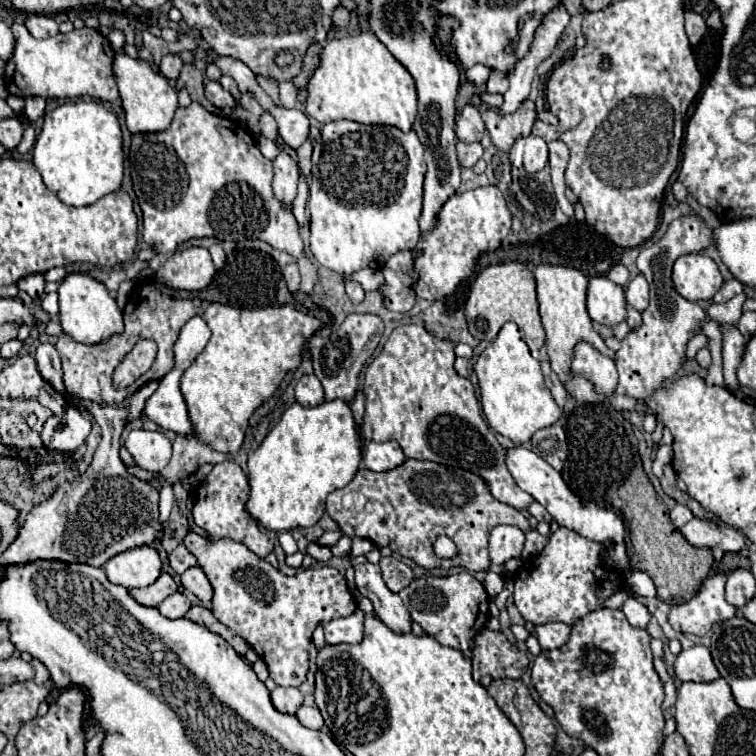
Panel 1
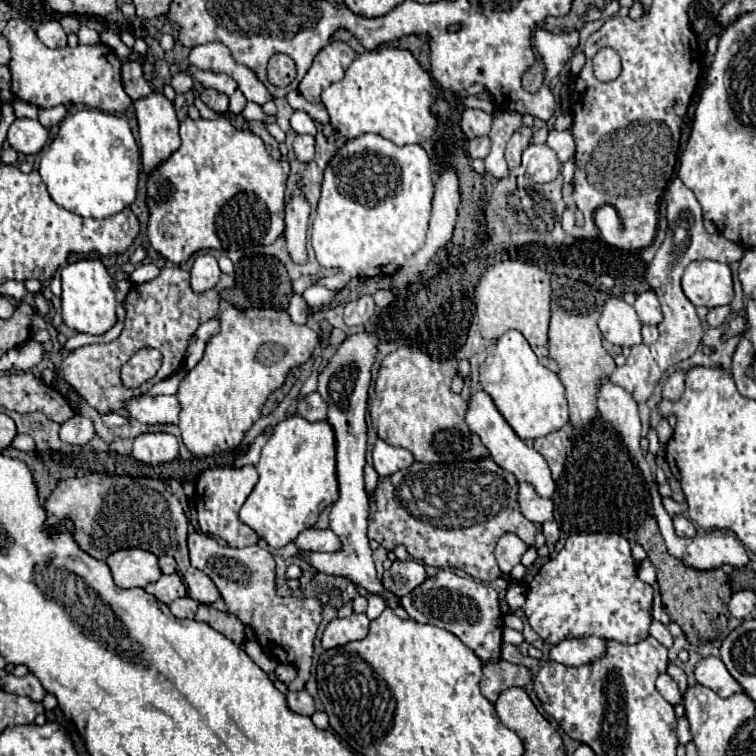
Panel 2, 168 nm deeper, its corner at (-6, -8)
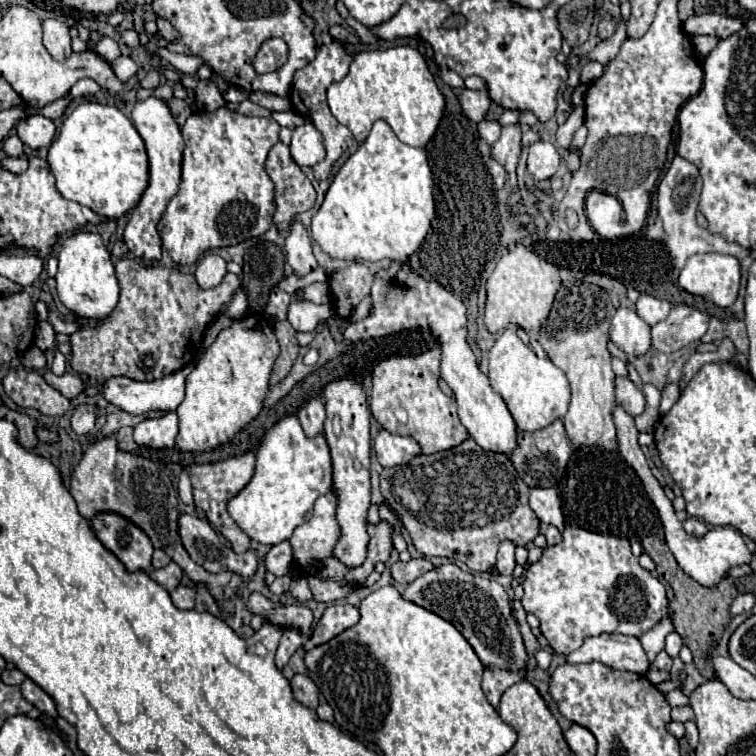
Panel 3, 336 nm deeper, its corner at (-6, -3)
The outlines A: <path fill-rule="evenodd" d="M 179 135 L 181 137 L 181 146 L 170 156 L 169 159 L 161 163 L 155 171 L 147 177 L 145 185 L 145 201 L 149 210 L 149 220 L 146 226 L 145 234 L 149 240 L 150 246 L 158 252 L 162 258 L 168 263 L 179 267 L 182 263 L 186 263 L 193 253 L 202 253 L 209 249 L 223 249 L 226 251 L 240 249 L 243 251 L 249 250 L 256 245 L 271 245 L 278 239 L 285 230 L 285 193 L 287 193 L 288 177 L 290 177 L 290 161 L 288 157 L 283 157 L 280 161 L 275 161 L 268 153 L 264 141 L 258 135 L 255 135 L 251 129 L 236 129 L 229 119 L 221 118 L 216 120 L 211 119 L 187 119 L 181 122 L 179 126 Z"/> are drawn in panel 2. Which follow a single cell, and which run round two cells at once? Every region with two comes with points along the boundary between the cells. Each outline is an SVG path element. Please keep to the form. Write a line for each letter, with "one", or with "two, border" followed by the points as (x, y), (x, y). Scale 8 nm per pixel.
A: one

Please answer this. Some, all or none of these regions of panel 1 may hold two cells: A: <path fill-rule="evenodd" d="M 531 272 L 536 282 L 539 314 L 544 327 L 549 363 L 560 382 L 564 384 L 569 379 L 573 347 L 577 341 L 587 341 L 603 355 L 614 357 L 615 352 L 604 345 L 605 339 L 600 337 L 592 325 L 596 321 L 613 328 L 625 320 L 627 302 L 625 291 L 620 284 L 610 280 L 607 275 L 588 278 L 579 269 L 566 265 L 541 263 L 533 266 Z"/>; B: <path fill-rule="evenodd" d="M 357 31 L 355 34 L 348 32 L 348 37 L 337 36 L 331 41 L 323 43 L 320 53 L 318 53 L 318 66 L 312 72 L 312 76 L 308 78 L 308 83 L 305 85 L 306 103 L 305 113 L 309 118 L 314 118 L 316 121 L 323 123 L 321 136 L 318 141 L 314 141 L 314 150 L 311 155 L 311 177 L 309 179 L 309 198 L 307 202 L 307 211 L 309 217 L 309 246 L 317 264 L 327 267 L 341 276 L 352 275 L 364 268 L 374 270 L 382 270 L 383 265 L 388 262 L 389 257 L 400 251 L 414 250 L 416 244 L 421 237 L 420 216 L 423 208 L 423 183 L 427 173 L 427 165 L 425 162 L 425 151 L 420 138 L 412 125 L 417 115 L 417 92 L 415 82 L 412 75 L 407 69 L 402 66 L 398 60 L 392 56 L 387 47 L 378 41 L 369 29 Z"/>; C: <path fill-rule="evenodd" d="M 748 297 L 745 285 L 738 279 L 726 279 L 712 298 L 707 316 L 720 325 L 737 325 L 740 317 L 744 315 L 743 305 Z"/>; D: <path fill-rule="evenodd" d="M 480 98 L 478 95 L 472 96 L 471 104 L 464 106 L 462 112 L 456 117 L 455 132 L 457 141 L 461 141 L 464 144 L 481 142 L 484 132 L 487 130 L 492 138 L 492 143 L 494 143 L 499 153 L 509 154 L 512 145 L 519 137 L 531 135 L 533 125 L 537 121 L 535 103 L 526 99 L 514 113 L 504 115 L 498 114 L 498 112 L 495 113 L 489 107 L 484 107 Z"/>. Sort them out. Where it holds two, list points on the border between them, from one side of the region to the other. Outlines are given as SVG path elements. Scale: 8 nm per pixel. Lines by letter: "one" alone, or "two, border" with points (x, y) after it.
A: two, border (589, 278), (585, 304), (586, 312), (593, 321)
B: two, border (324, 124), (330, 120), (347, 119), (364, 124), (390, 124), (405, 132), (411, 130)
C: two, border (746, 291), (735, 294), (722, 302), (711, 302)
D: two, border (471, 103), (481, 115), (486, 129)

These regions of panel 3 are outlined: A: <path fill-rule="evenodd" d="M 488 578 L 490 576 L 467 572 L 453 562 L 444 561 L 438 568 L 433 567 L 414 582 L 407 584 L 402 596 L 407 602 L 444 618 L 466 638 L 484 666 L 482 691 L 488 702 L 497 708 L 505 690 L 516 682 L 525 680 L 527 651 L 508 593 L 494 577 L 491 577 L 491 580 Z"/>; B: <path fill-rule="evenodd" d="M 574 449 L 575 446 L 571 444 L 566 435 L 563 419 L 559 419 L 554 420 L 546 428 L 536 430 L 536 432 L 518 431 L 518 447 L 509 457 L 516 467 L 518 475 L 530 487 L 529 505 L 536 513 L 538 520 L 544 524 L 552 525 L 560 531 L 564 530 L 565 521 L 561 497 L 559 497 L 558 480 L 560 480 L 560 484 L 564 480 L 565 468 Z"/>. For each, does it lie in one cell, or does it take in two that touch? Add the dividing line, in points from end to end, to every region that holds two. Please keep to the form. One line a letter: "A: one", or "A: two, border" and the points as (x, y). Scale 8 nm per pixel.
A: two, border (484, 666), (489, 665), (512, 670), (524, 669)
B: two, border (557, 488), (535, 486), (530, 489)

